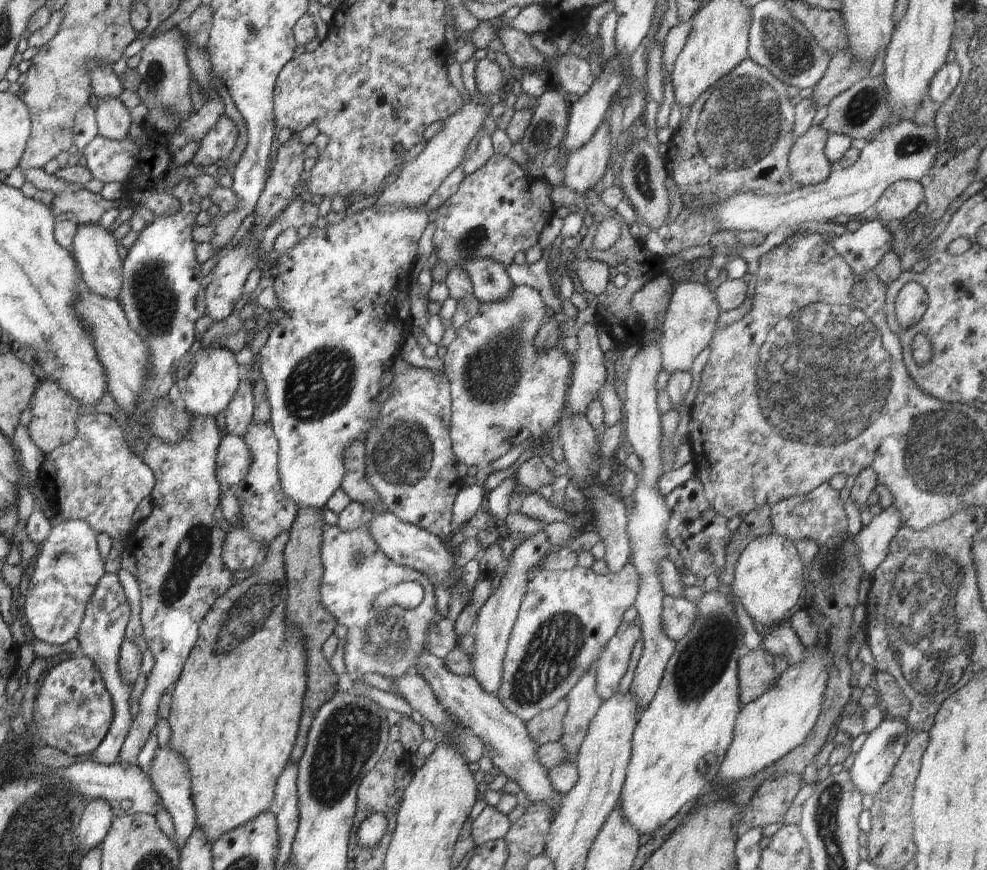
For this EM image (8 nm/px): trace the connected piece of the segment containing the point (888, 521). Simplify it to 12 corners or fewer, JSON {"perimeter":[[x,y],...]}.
{"perimeter":[[890,506],[854,538],[863,574],[873,574],[888,555],[900,527]]}

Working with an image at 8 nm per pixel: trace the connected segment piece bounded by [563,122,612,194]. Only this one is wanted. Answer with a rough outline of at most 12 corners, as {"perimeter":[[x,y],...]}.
{"perimeter":[[602,122],[563,168],[575,194],[594,190],[610,160],[611,126]]}

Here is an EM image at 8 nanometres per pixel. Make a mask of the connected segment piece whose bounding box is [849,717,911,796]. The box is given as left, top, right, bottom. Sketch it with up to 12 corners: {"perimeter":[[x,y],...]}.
{"perimeter":[[889,717],[870,732],[850,780],[876,796],[898,764],[911,730]]}

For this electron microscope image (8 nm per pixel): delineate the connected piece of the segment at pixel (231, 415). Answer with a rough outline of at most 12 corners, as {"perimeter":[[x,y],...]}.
{"perimeter":[[242,380],[224,420],[242,438],[255,410],[252,384]]}

